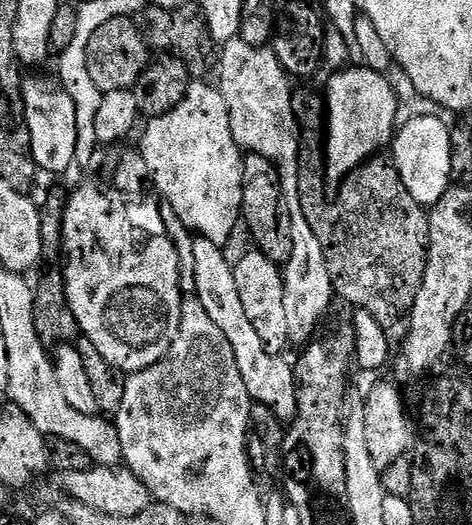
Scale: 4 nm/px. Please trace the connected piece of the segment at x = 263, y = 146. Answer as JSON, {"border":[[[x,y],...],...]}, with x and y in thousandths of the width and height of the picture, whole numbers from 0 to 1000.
{"border":[[[508,72],[475,86],[464,99],[468,154],[464,166],[481,194],[489,255],[513,291],[566,301],[587,320],[595,341],[600,377],[617,408],[617,491],[602,505],[602,590],[608,604],[612,646],[623,657],[646,659],[674,638],[672,623],[689,610],[697,585],[710,573],[701,522],[693,514],[693,491],[684,491],[684,469],[667,453],[667,438],[650,430],[642,415],[642,392],[633,392],[633,255],[638,238],[625,232],[625,210],[617,210],[623,162],[610,137],[600,133],[576,90],[523,88]]]}

